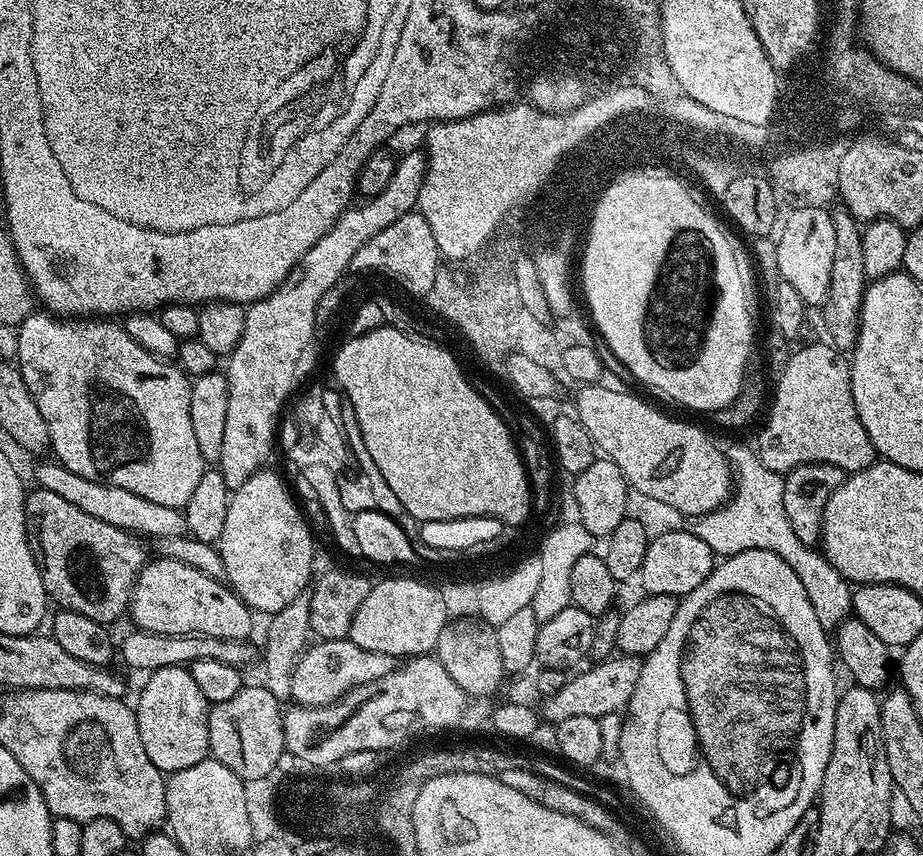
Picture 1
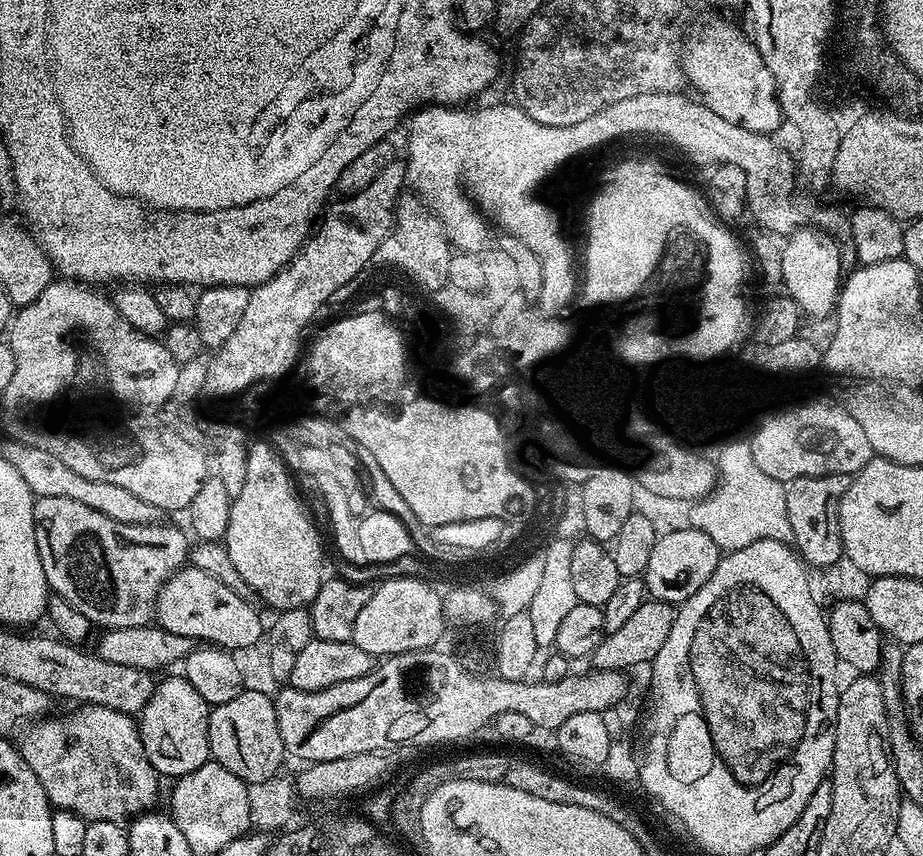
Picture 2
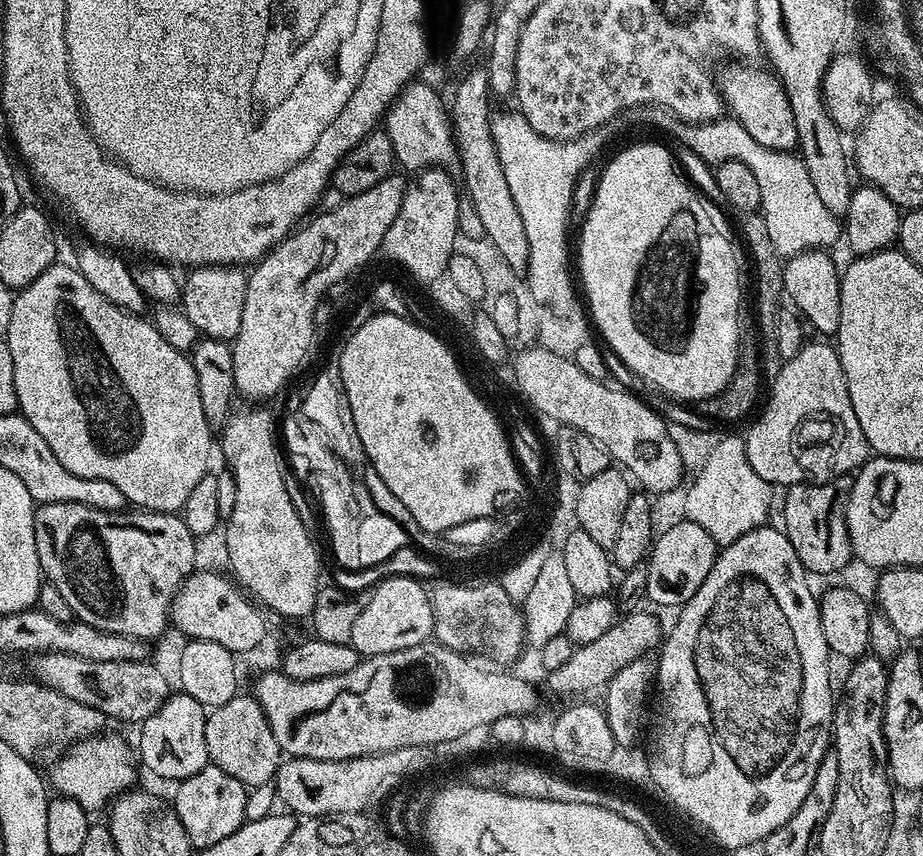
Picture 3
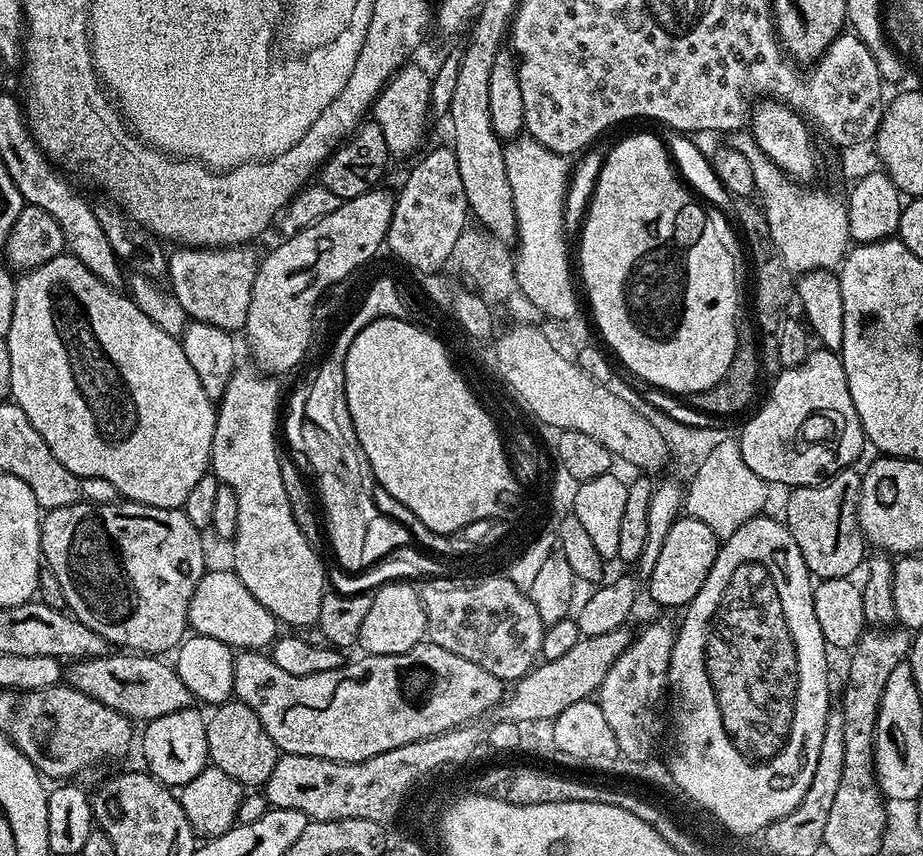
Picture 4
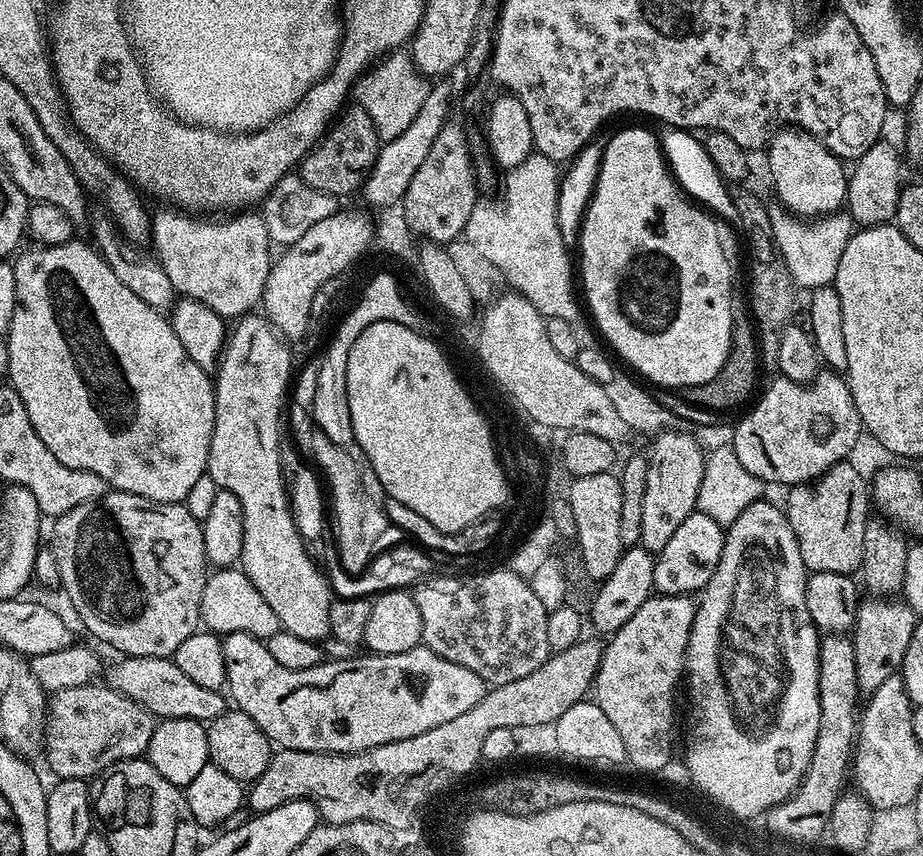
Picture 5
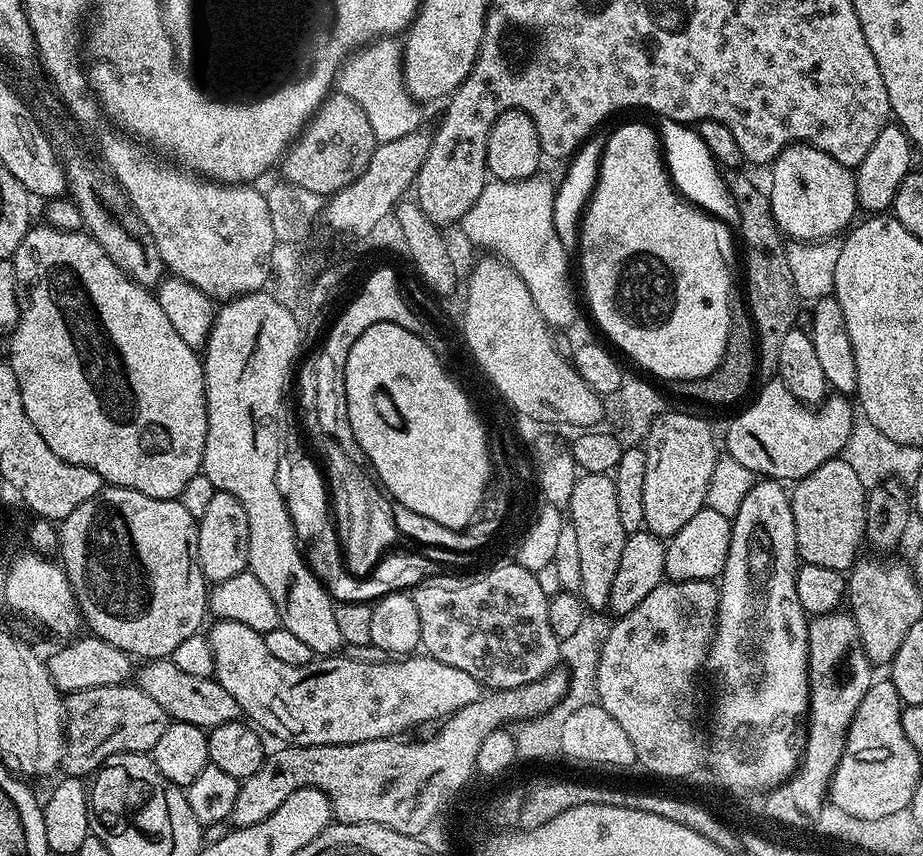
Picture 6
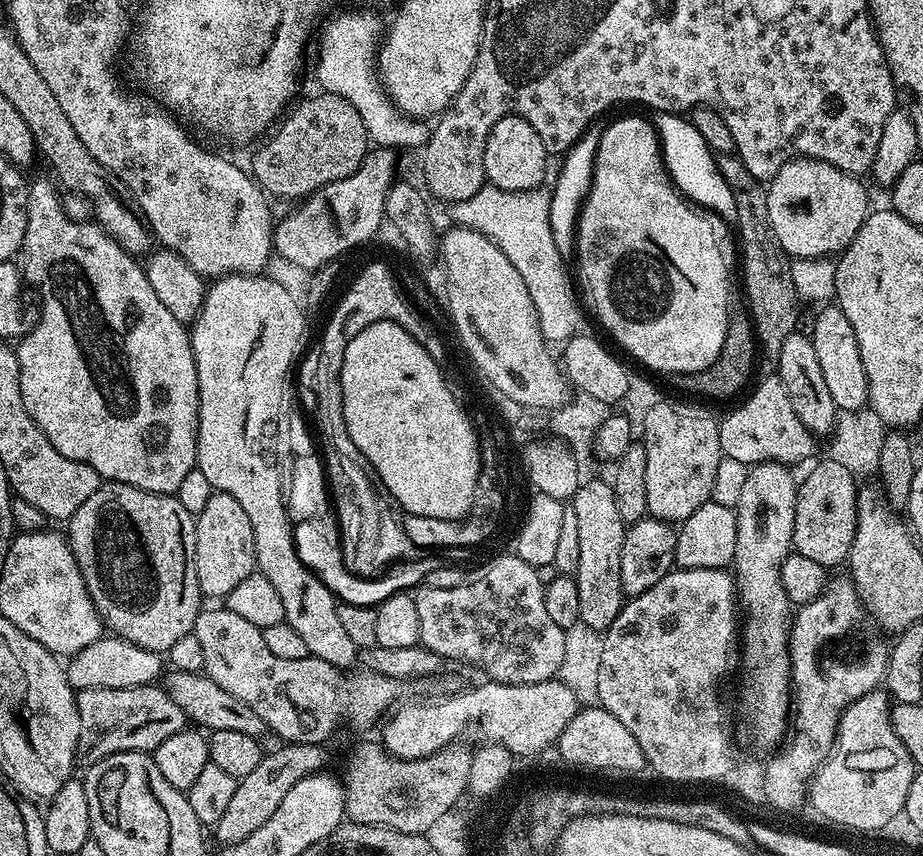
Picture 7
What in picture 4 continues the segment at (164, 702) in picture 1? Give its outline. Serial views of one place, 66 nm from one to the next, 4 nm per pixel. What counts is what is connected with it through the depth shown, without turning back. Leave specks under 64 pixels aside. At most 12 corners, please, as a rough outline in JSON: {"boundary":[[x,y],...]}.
{"boundary":[[196,706],[143,725],[146,768],[183,786],[209,763]]}

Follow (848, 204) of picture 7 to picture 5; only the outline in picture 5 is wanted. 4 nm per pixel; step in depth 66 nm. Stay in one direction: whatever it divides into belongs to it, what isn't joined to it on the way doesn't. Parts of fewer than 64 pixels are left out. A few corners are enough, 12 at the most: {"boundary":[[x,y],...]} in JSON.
{"boundary":[[795,126],[766,145],[776,196],[792,215],[845,207],[845,161]]}

